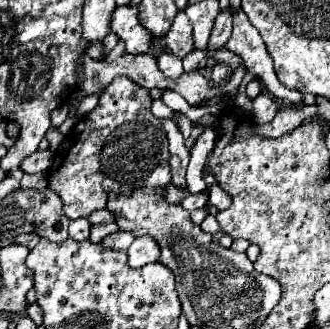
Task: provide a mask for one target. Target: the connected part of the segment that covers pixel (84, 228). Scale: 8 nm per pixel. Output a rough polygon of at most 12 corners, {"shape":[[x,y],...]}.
{"shape":[[88,219],[70,221],[70,237],[84,241],[90,235]]}

